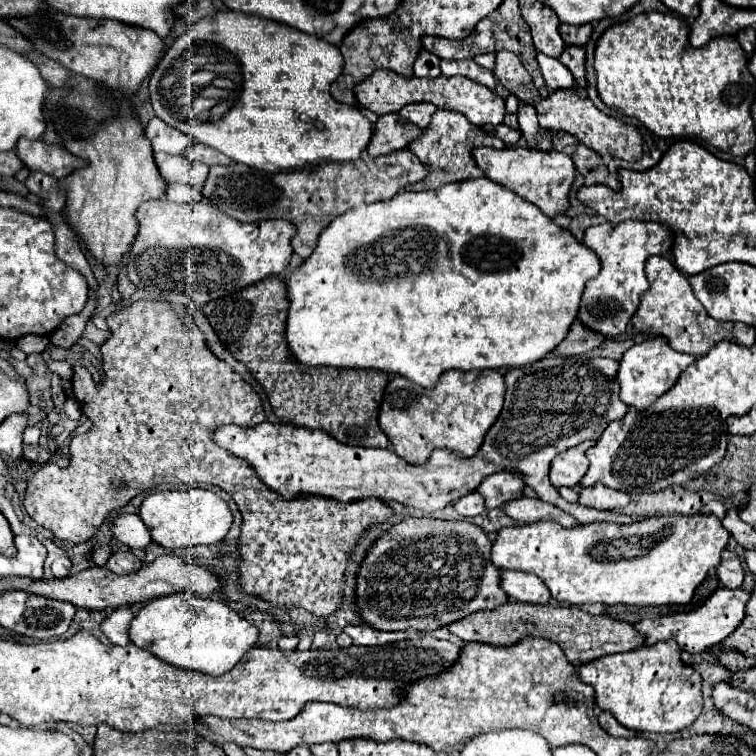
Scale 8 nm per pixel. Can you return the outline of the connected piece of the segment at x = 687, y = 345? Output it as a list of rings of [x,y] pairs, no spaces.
[[[665,255],[649,257],[645,263],[645,275],[647,275],[651,287],[641,297],[641,305],[631,319],[633,329],[647,333],[647,335],[665,337],[669,341],[671,349],[675,349],[679,353],[691,353],[695,357],[707,355],[723,339],[739,345],[753,345],[753,341],[755,341],[753,325],[739,322],[723,323],[723,321],[715,321],[715,319],[707,317],[707,311],[703,309],[703,305],[699,305],[697,297],[693,295],[687,277],[675,267],[675,263],[669,257],[665,257]]]

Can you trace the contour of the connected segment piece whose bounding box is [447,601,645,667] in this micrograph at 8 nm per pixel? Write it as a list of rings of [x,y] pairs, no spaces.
[[[509,601],[499,609],[493,611],[489,609],[487,613],[471,613],[471,617],[465,617],[463,621],[453,621],[447,629],[449,633],[457,635],[461,641],[477,641],[477,643],[491,643],[491,645],[513,645],[521,637],[539,635],[561,645],[565,657],[575,667],[603,655],[623,653],[645,645],[645,637],[639,635],[639,631],[633,625],[613,619],[609,615],[595,617],[579,607],[519,605],[519,601]]]

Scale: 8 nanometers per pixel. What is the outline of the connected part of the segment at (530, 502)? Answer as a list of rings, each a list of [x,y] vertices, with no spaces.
[[[521,497],[521,499],[515,499],[507,505],[503,505],[503,511],[515,519],[517,523],[525,525],[525,523],[535,523],[535,521],[557,521],[559,525],[563,527],[573,527],[577,525],[577,521],[563,513],[561,509],[557,509],[555,505],[551,503],[545,503],[541,499],[527,499],[527,497]]]

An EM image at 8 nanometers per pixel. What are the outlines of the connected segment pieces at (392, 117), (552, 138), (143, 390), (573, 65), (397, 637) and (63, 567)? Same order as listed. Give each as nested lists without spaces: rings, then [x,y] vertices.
[[[397,113],[381,115],[375,125],[375,133],[367,147],[367,153],[371,157],[379,157],[379,155],[387,155],[399,149],[407,149],[409,143],[415,141],[421,133],[423,131],[417,125],[403,121]]]
[[[521,105],[519,113],[517,113],[517,119],[519,119],[521,133],[523,133],[523,137],[525,137],[525,141],[531,149],[537,149],[537,151],[563,151],[573,159],[577,171],[579,171],[579,161],[589,161],[589,169],[583,171],[585,179],[589,179],[589,177],[593,179],[597,175],[599,167],[603,167],[599,163],[603,159],[595,151],[585,147],[581,141],[577,141],[573,135],[563,133],[563,131],[541,129],[539,123],[537,123],[537,113],[535,113],[533,105]]]
[[[135,301],[131,303],[129,307],[121,309],[121,311],[115,311],[107,317],[107,325],[111,329],[111,337],[101,345],[101,363],[103,363],[103,373],[105,373],[105,379],[107,381],[107,373],[119,373],[119,381],[127,381],[127,387],[119,387],[119,393],[109,393],[105,389],[105,385],[95,385],[93,379],[91,379],[91,373],[81,367],[81,365],[75,365],[73,367],[73,393],[75,393],[75,399],[79,401],[81,405],[81,411],[93,421],[93,427],[85,433],[85,435],[75,435],[73,441],[71,441],[71,465],[67,469],[59,469],[59,473],[54,467],[54,464],[43,465],[43,467],[37,467],[35,473],[29,475],[27,479],[27,493],[25,493],[25,509],[27,513],[45,529],[51,529],[55,539],[57,541],[71,541],[71,543],[83,543],[83,541],[89,541],[97,529],[111,517],[115,515],[119,509],[123,509],[135,495],[143,493],[145,489],[153,489],[157,485],[163,485],[163,483],[189,483],[189,481],[195,481],[195,483],[213,483],[221,489],[225,489],[227,493],[231,493],[231,497],[235,499],[237,507],[241,509],[243,513],[243,527],[241,527],[241,539],[239,539],[239,551],[241,551],[241,587],[249,593],[257,593],[261,595],[263,599],[267,601],[273,601],[277,603],[279,607],[301,607],[317,617],[327,617],[329,613],[333,613],[337,607],[339,607],[339,597],[341,597],[341,589],[343,589],[343,571],[345,571],[345,561],[347,561],[347,555],[349,551],[353,549],[353,545],[357,543],[359,535],[371,527],[373,523],[383,523],[385,519],[389,519],[393,515],[393,509],[389,509],[383,501],[379,499],[367,499],[367,501],[353,501],[353,503],[341,503],[341,501],[331,501],[329,497],[295,497],[295,501],[283,501],[283,497],[275,495],[273,489],[267,489],[267,485],[263,485],[263,481],[259,481],[259,477],[255,477],[255,471],[247,465],[247,461],[243,461],[241,457],[231,457],[231,453],[225,453],[219,445],[215,445],[215,441],[211,441],[211,433],[215,433],[215,429],[219,425],[239,425],[239,427],[253,427],[257,423],[263,423],[267,421],[267,415],[263,411],[263,403],[257,395],[257,391],[253,391],[253,387],[249,383],[243,381],[243,377],[229,365],[225,363],[223,359],[219,359],[217,355],[213,355],[213,351],[209,349],[207,345],[207,339],[205,335],[195,327],[191,325],[191,329],[187,329],[183,317],[179,313],[173,311],[173,307],[169,303],[163,303],[163,301]]]
[[[567,45],[563,55],[559,57],[559,61],[573,73],[577,87],[585,89],[587,87],[587,79],[585,79],[585,47]]]
[[[347,625],[343,629],[355,645],[387,645],[387,643],[395,643],[395,641],[403,641],[405,633],[383,633],[377,629],[371,629],[367,625]]]
[[[59,557],[53,565],[51,565],[51,571],[53,571],[53,577],[57,579],[65,579],[71,571],[71,559],[69,557]]]

